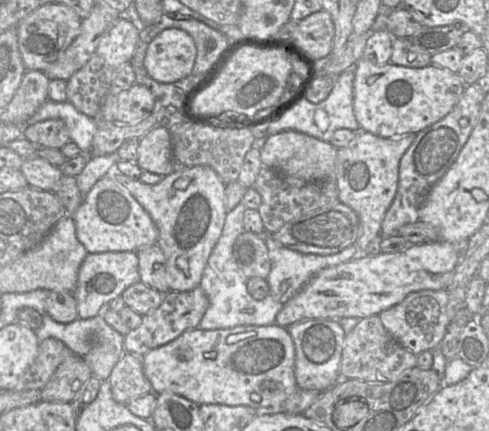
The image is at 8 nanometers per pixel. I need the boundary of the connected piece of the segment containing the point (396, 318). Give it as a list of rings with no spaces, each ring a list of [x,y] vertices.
[[[446,289],[421,290],[408,294],[405,299],[395,306],[379,314],[387,332],[403,347],[415,355],[437,348],[442,341],[447,326],[454,316],[449,316],[447,305],[449,293]]]

